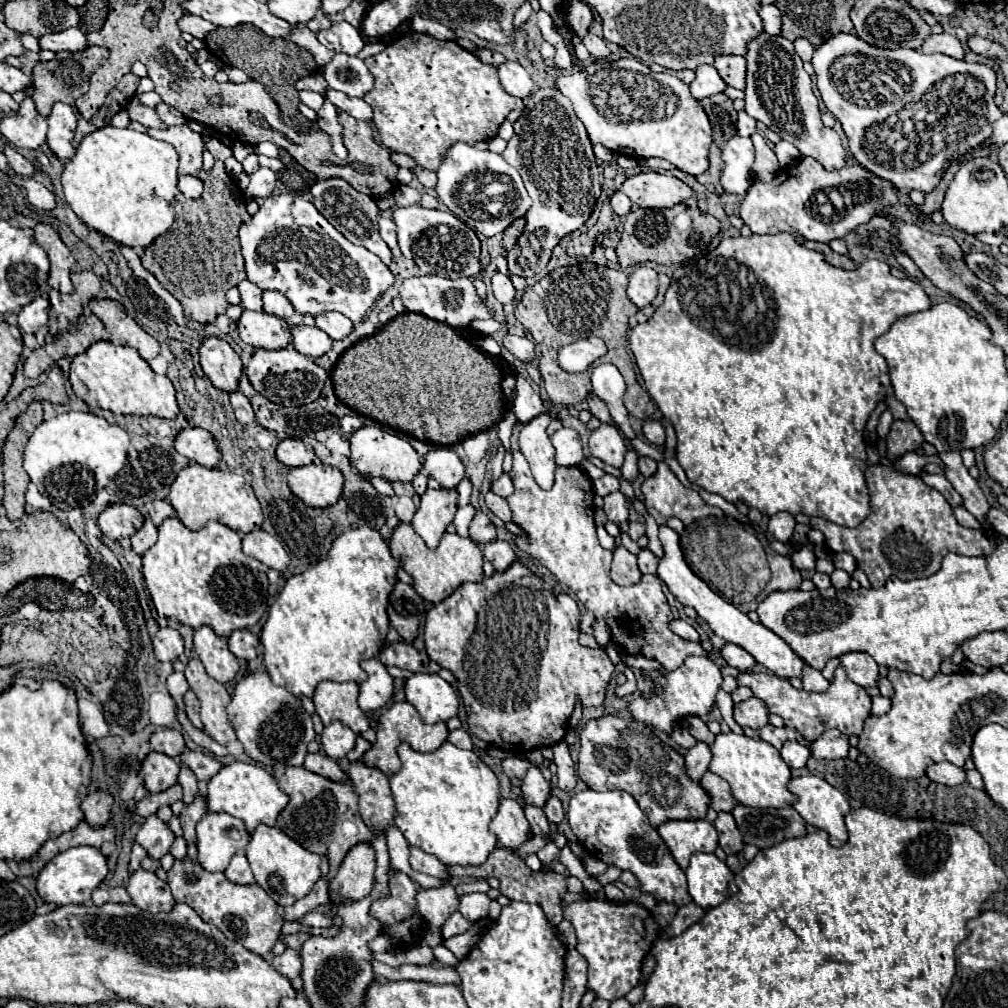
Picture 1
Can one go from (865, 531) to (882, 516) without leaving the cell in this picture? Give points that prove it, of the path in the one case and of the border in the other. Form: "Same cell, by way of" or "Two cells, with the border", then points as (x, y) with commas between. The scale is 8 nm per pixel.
Same cell, by way of (877, 528)

